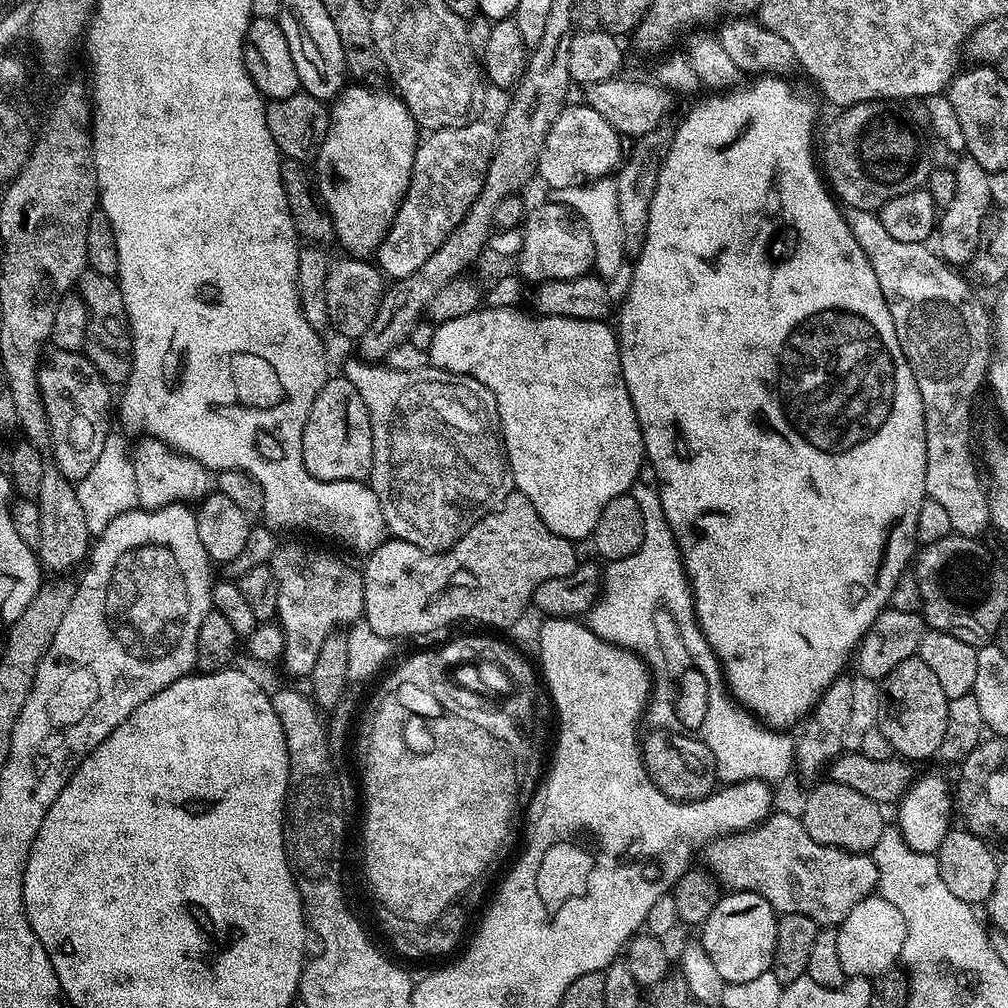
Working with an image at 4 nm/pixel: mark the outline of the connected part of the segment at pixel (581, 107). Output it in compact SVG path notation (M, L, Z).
M587 103L574 104L565 107L552 123L540 155L539 179L544 179L553 190L575 188L585 182L611 177L622 164L621 133Z

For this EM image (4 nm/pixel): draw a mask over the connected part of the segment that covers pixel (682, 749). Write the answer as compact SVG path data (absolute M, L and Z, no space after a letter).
M663 730L649 731L648 737L642 740L644 765L658 790L666 798L676 800L679 804L689 804L695 800L704 800L717 787L716 763L714 754L689 736Z

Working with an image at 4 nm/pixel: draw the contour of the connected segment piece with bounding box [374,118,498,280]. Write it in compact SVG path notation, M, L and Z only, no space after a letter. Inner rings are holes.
M473 118L457 128L437 128L416 146L416 157L412 177L398 214L384 235L384 240L374 253L375 263L381 273L392 280L414 274L442 242L466 218L472 203L478 198L486 182L486 170L494 154L496 134L495 123Z

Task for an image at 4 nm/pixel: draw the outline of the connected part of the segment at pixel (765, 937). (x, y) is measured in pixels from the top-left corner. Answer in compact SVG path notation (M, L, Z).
M733 892L721 895L710 918L702 926L702 943L710 962L722 974L725 984L750 982L758 974L769 971L776 953L776 921L778 914L762 898L753 892Z

